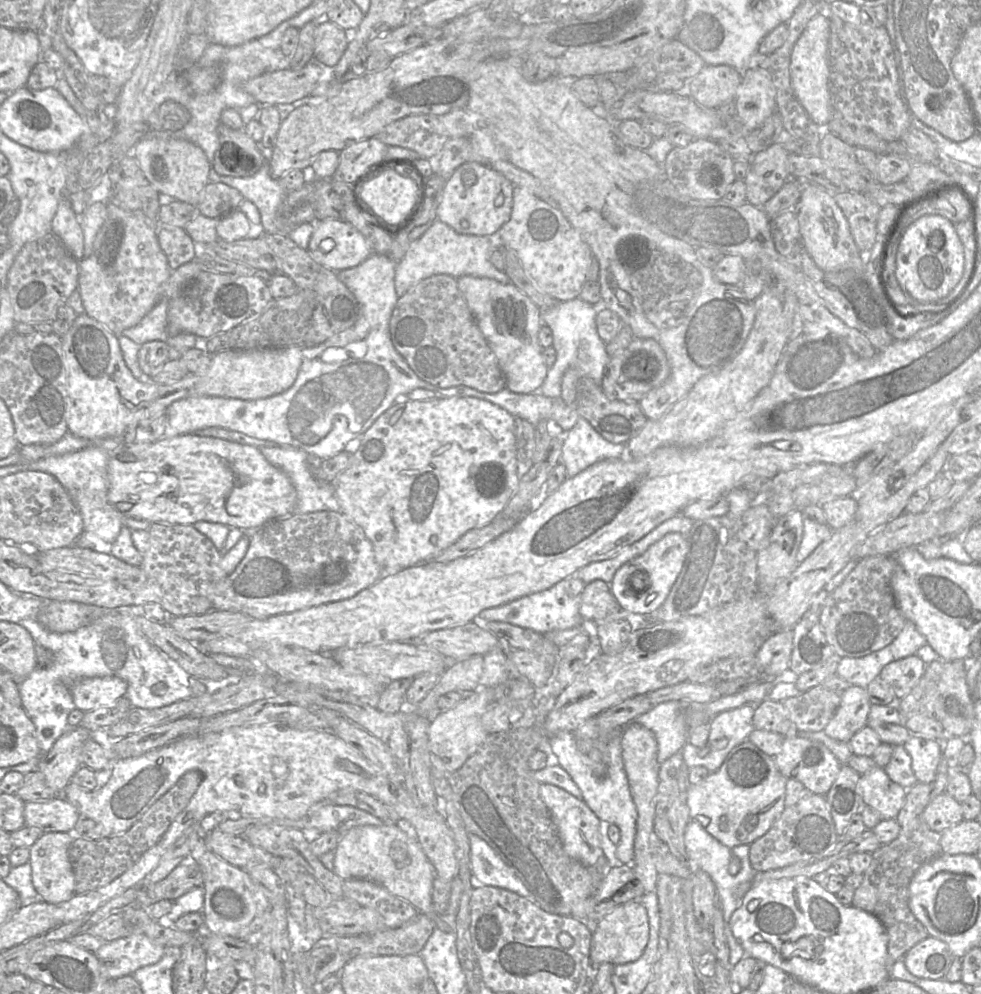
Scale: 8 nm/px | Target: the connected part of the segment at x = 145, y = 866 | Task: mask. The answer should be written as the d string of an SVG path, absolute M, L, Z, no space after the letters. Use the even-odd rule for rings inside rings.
M276 725L232 727L217 733L182 737L141 756L110 761L113 761L113 773L102 788L86 791L71 781L61 794L77 808L82 818L92 819L102 825L103 837L113 837L127 832L155 802L177 785L179 779L186 772L193 769L200 771L201 784L188 805L171 823L158 843L147 850L133 867L110 884L84 894L74 894L68 901L59 905L63 911L63 923L78 920L94 912L112 898L142 883L155 869L162 855L183 833L192 825L200 823L208 814L235 810L241 813L242 816L266 816L272 819L300 820L307 817L310 808L314 804L326 800L331 793L343 788L352 788L373 796L392 809L400 819L412 826L423 852L435 868L436 877L450 883L457 872L454 836L444 818L440 800L438 807L419 804L407 791L403 781L392 779L386 771L371 764L356 747L348 744L335 734L320 729L298 730ZM277 759L284 760L289 769L287 779L282 785L276 783L271 771L272 764Z

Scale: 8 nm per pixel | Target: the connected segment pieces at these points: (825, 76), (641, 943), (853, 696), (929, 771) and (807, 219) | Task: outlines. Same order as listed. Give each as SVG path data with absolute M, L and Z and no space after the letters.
M820 13L808 22L790 56L790 76L794 94L810 118L821 128L825 128L832 118L828 64L829 39L830 20L828 14Z
M640 899L627 901L615 907L596 925L593 925L590 959L593 967L602 963L614 965L634 962L642 955L649 940L647 910Z
M851 685L845 690L837 711L823 731L833 739L849 743L867 725L870 707L865 688Z
M911 735L904 747L912 758L912 769L918 782L931 783L943 754L939 740Z
M810 183L802 192L795 211L803 246L820 269L824 271L864 270L866 255L862 254L856 246L847 219L831 193Z

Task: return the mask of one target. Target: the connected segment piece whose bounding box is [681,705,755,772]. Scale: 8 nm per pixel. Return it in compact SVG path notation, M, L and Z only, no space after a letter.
M743 705L715 715L710 722L706 746L698 748L687 742L681 750L688 768L704 766L710 772L719 770L733 748L748 740L754 730L754 712L753 707Z

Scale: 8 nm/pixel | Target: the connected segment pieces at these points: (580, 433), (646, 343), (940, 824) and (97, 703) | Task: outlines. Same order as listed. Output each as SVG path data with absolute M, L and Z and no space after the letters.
M579 417L574 427L566 433L562 446L561 462L566 467L567 478L576 476L597 462L619 459L625 447L625 444L614 444L607 441L586 419Z
M636 338L619 354L610 357L601 387L609 399L639 402L648 391L663 384L670 375L667 356L660 344L650 338Z
M946 792L934 798L923 812L928 827L942 833L964 820L962 805Z
M115 676L84 678L71 686L71 695L77 709L89 712L125 697L127 688L127 682Z

